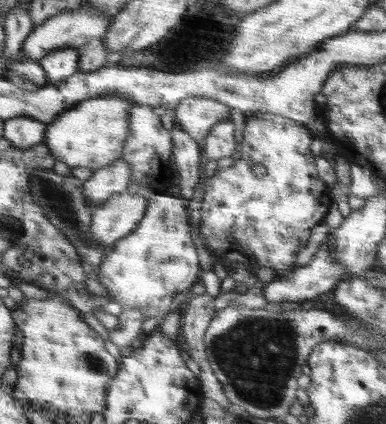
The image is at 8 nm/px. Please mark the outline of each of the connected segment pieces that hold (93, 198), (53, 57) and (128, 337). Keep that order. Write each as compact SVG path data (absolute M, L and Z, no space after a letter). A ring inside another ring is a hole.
M120 158L108 167L98 169L85 181L83 190L86 201L93 206L100 206L114 194L127 190L131 182L131 167Z
M62 47L46 53L39 63L46 71L46 84L57 85L78 71L78 47Z
M130 307L118 316L118 329L109 330L108 338L123 351L129 350L138 340L142 332L142 323L146 320L146 313L140 307Z

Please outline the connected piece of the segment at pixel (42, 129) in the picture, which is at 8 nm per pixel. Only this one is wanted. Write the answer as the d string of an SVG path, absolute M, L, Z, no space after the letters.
M14 117L4 121L3 137L15 148L25 150L44 141L48 123L32 117Z

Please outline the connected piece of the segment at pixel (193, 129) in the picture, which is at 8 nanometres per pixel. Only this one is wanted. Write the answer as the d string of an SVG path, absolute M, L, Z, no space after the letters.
M191 97L175 106L173 118L195 141L202 142L216 123L231 118L232 107L212 98Z

